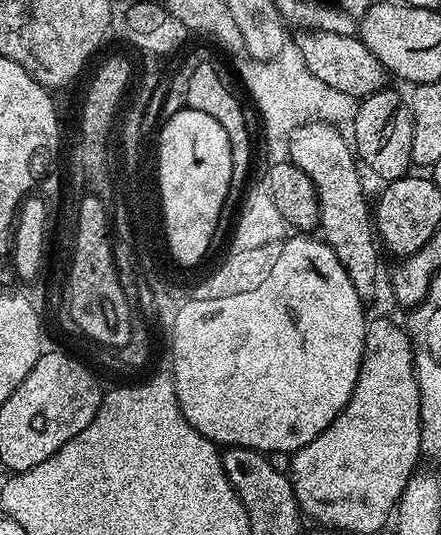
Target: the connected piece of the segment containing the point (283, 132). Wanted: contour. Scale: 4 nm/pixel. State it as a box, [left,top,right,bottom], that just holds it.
[240,41,359,160]

